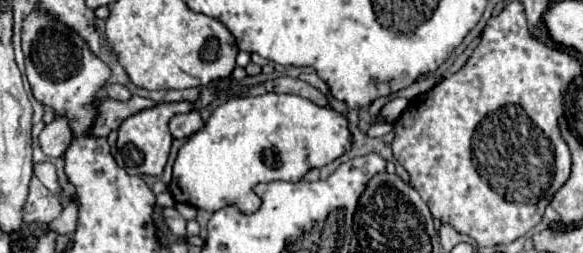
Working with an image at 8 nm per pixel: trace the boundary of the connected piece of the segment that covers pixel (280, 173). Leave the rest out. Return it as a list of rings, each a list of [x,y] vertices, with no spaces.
[[[267,92],[261,96],[231,98],[215,108],[201,132],[195,132],[179,148],[173,164],[169,190],[175,202],[215,212],[227,204],[237,204],[241,212],[251,214],[259,208],[253,186],[259,182],[287,180],[297,182],[307,168],[305,136],[289,132],[289,124],[303,124],[305,98],[295,94]]]

